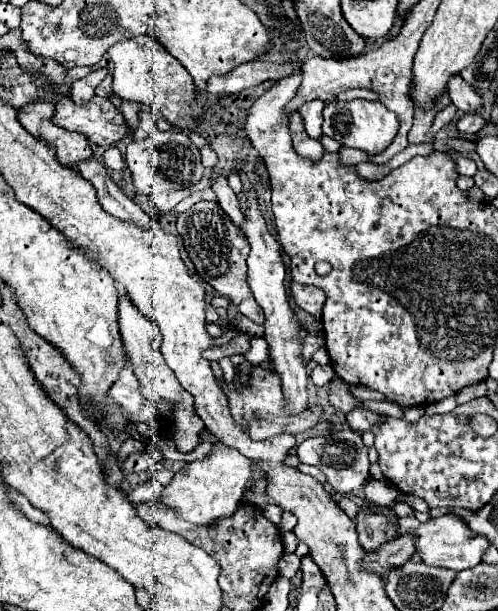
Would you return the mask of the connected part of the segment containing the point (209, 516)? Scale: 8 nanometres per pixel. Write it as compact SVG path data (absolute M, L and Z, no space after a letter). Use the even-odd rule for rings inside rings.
M222 443L214 445L212 455L204 461L192 461L180 469L174 479L162 489L158 503L176 511L176 515L194 525L214 525L218 519L234 515L240 507L240 497L252 477L252 461L242 457L240 451Z

